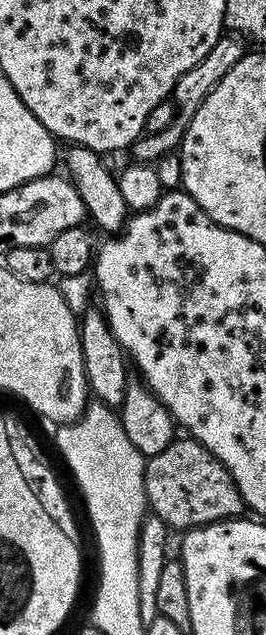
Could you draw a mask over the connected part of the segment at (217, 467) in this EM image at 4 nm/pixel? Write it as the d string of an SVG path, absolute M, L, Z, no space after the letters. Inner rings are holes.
M189 437L175 438L163 452L147 458L144 489L149 510L178 533L221 519L236 519L244 511L242 498L226 466Z

